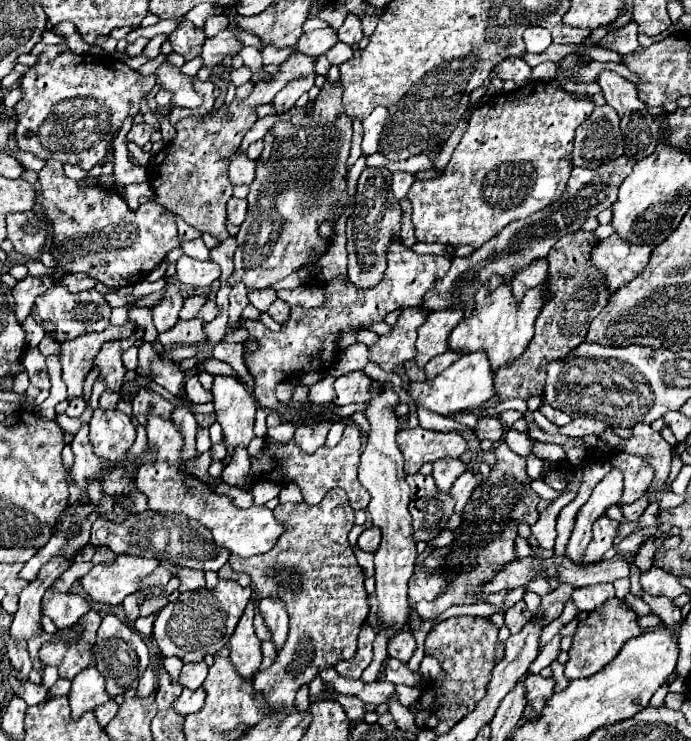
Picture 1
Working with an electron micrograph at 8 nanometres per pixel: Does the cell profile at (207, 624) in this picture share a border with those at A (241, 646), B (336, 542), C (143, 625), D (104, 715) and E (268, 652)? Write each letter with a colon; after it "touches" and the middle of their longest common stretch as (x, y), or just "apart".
A: touches (238, 620)
B: touches (253, 591)
C: touches (152, 626)
D: apart
E: apart

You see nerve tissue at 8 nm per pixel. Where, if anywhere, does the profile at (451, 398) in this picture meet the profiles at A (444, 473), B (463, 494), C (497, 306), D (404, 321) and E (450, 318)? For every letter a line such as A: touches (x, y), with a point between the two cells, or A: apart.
A: apart
B: apart
C: touches (485, 352)
D: touches (406, 374)
E: touches (417, 365)

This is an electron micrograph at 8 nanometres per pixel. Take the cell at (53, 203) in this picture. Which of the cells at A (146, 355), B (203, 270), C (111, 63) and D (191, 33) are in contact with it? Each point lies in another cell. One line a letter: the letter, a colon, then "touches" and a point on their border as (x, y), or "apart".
A: apart
B: touches (196, 259)
C: touches (57, 161)
D: apart

